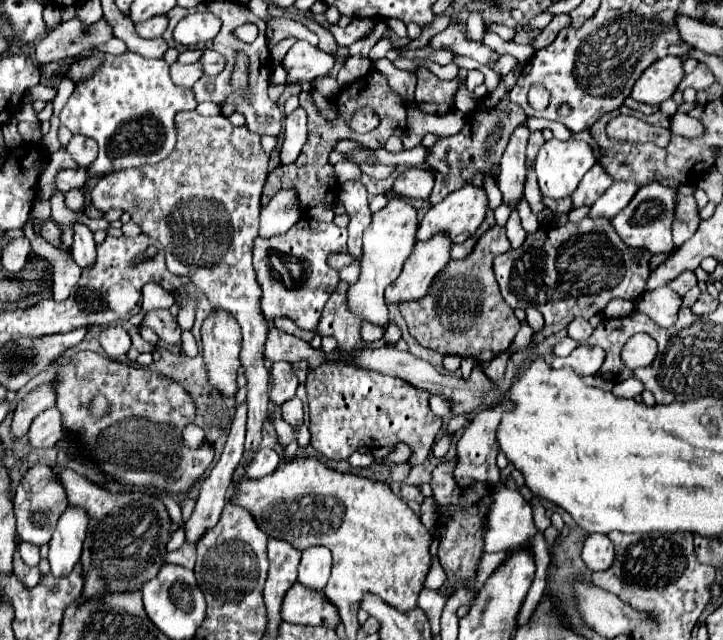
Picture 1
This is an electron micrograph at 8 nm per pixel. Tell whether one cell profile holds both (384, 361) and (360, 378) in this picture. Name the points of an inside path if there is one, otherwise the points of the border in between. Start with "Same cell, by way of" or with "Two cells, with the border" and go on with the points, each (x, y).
Two cells, with the border (342, 359), (352, 362), (357, 366), (373, 369), (389, 376), (399, 377), (410, 383), (410, 385), (427, 391), (431, 396)

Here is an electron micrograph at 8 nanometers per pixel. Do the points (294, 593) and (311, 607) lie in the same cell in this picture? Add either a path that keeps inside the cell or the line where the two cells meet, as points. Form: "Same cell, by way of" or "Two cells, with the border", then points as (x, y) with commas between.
Same cell, by way of (298, 607)

